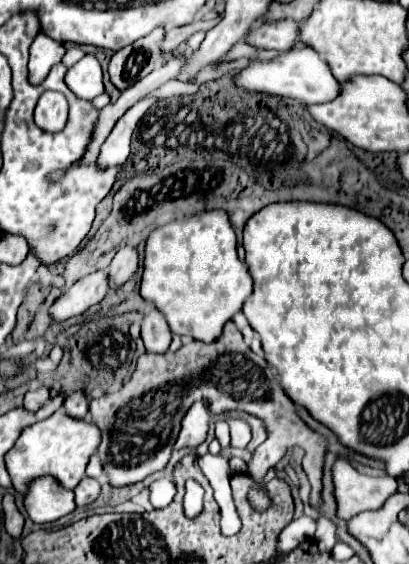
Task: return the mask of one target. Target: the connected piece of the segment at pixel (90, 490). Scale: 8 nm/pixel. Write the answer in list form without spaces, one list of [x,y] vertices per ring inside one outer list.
[[[84,477],[80,481],[80,485],[74,489],[74,493],[76,493],[76,505],[78,507],[88,505],[100,495],[100,483],[96,479],[92,479],[92,477]]]

